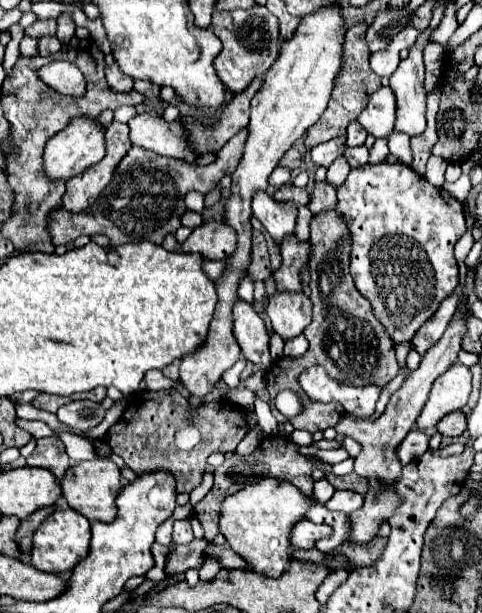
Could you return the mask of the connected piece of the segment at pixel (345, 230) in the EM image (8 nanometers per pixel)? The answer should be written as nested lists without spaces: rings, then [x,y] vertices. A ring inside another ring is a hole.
[[[337,209],[321,211],[311,221],[311,259],[309,259],[309,273],[311,273],[311,303],[313,303],[313,321],[305,327],[303,335],[309,339],[309,351],[297,359],[275,359],[271,367],[265,371],[267,391],[271,393],[269,407],[279,423],[287,419],[275,409],[275,395],[283,389],[293,389],[301,393],[299,375],[313,367],[321,365],[331,379],[339,379],[353,387],[377,385],[385,387],[397,373],[399,365],[393,351],[393,341],[385,327],[375,319],[369,301],[365,301],[351,275],[351,231],[345,217]],[[325,329],[327,329],[327,355],[325,355]]]

